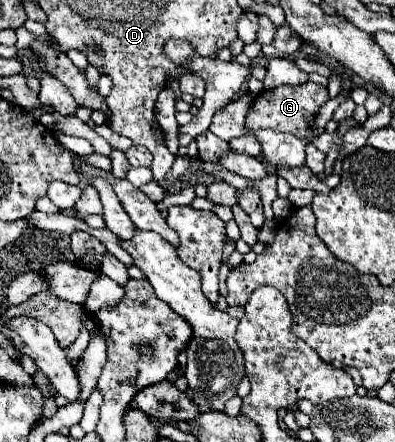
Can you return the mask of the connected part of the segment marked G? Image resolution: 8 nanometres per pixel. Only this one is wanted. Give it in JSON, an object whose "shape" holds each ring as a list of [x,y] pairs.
{"shape":[[[304,83],[302,87],[276,87],[274,91],[262,91],[254,103],[250,105],[250,111],[246,115],[246,127],[252,131],[260,129],[272,129],[280,133],[292,133],[296,137],[306,139],[310,135],[310,125],[314,117],[318,115],[320,107],[328,101],[328,89],[316,85],[316,83]]]}

